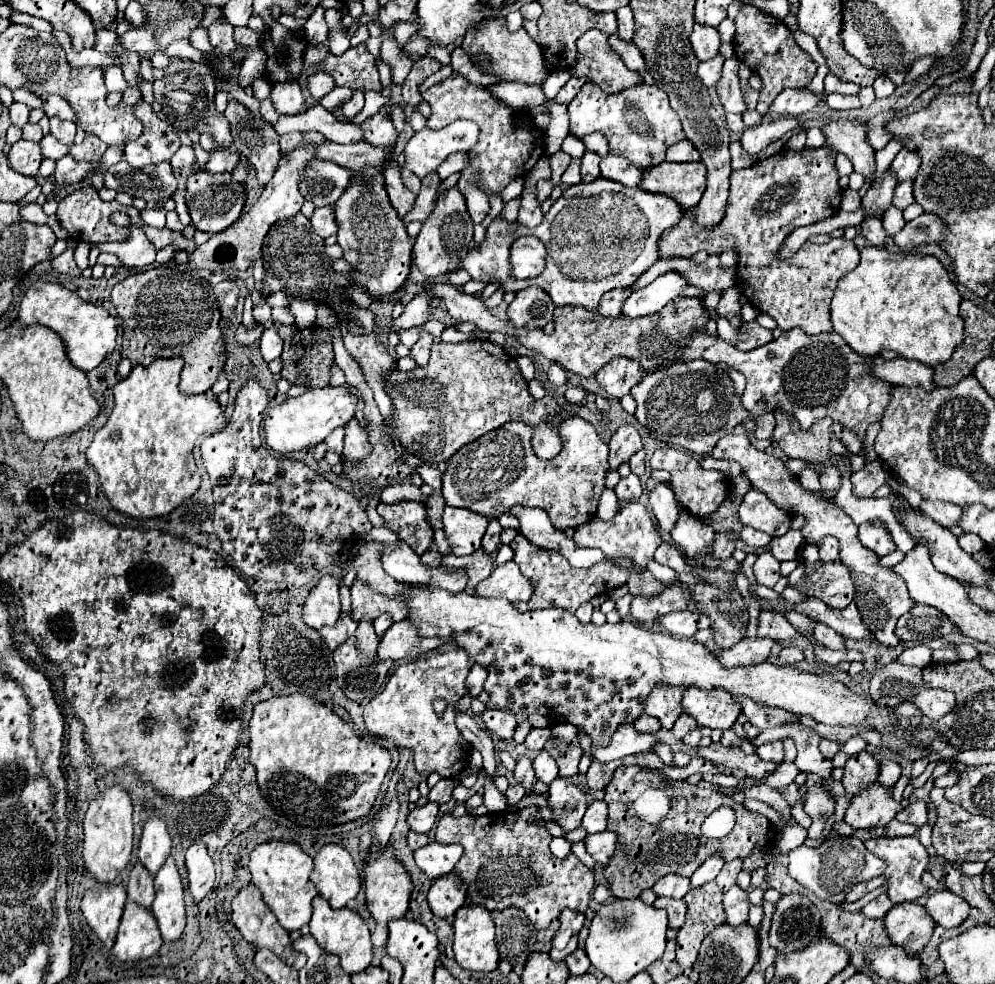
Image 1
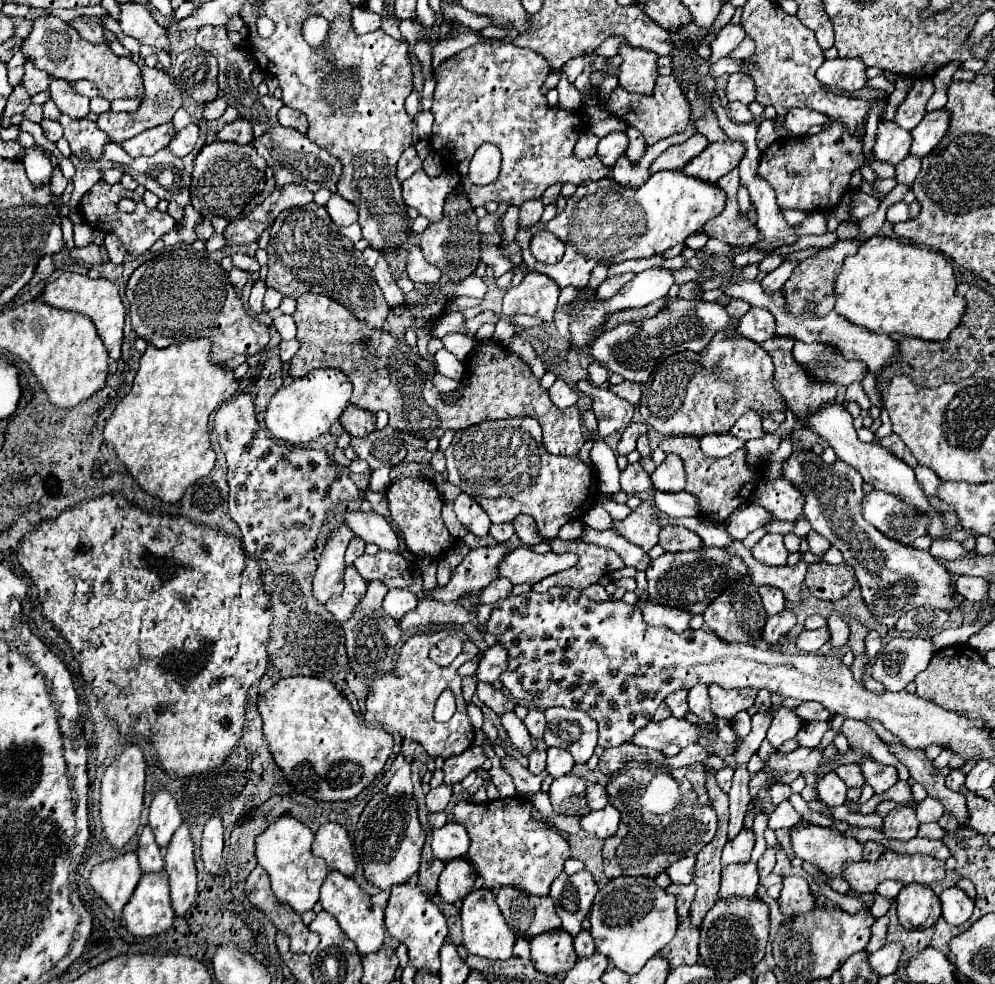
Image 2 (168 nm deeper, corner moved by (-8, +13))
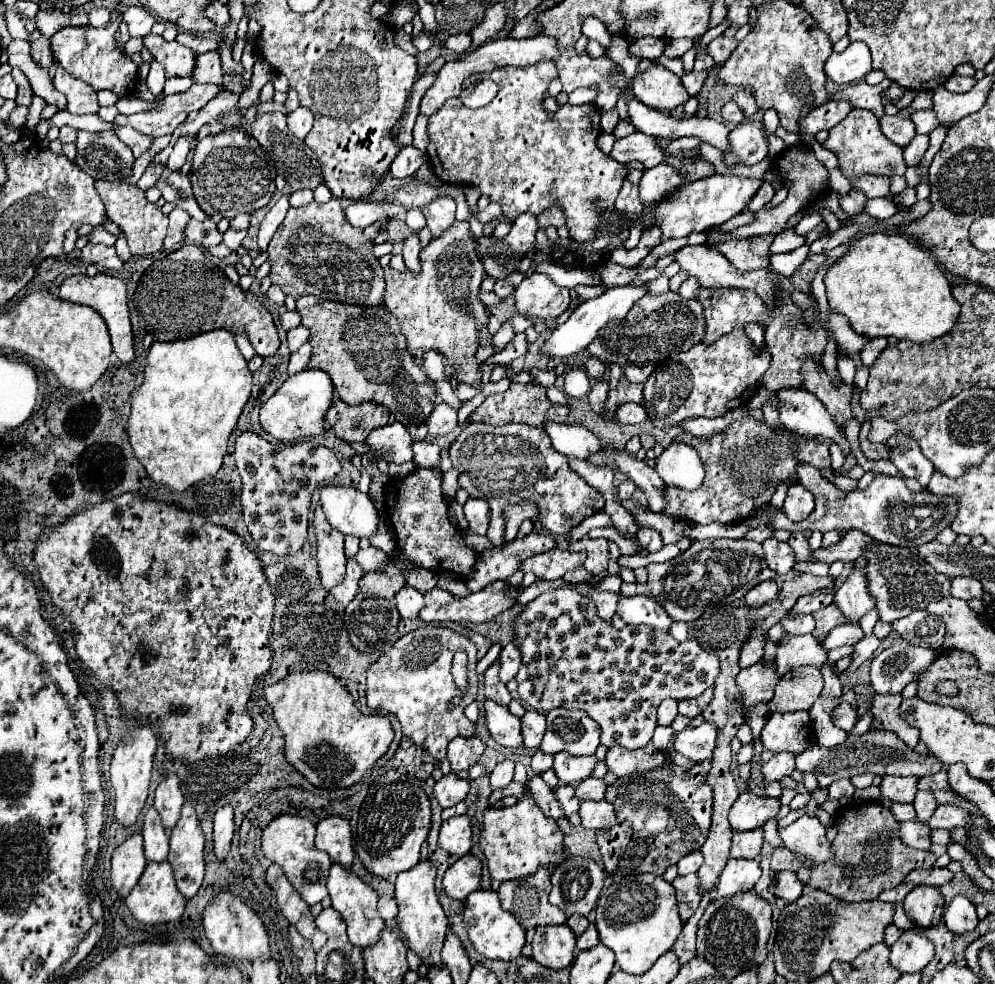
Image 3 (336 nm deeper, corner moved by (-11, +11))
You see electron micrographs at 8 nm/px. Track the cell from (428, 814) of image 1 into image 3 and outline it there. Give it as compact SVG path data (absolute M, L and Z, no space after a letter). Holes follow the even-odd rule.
M447 775L443 779L439 779L433 785L433 797L439 801L439 805L443 809L457 805L459 801L463 801L463 797L469 793L469 781L461 779L457 775Z

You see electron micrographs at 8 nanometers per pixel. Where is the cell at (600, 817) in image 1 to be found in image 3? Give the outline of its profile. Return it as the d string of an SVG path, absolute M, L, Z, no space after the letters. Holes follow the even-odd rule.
M587 777L575 787L575 795L581 801L601 801L605 799L605 783L601 779Z

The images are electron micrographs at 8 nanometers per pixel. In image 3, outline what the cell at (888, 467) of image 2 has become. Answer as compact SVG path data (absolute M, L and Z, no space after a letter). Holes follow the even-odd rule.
M805 389L799 391L777 391L779 399L781 399L781 423L795 431L795 435L803 435L807 439L827 439L833 441L835 445L839 445L843 449L843 455L849 457L851 453L851 443L845 435L845 429L831 417L831 413L823 407L823 403L819 403L819 399L815 399L815 395L811 395Z

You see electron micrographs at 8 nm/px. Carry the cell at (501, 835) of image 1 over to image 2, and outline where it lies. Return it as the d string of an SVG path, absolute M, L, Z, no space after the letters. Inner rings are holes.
M508 797L486 803L460 801L454 807L454 821L460 821L470 837L468 857L484 879L484 887L522 887L538 897L550 893L552 881L564 871L564 861L570 857L570 847L562 835L546 823L538 823L530 815L532 805L524 797Z

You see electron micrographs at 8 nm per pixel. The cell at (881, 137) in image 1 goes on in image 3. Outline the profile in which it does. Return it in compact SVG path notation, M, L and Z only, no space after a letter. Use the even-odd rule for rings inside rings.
M915 111L911 115L911 121L915 123L917 133L931 133L939 125L939 121L935 119L933 111Z

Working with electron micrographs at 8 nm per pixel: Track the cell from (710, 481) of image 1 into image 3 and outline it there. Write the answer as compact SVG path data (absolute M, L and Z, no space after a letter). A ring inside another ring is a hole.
M753 417L745 419L743 423L733 423L727 433L715 435L709 441L695 439L695 435L687 431L679 433L675 441L687 443L699 453L705 465L705 481L695 491L683 491L665 485L667 507L663 509L663 513L691 519L697 525L737 523L743 521L743 517L749 517L751 513L763 509L771 501L771 495L775 493L775 485L779 481L797 479L795 467L801 461L813 463L819 469L832 469L829 445L825 441L799 437L799 443L789 443L783 431L771 431L767 423L755 423Z

